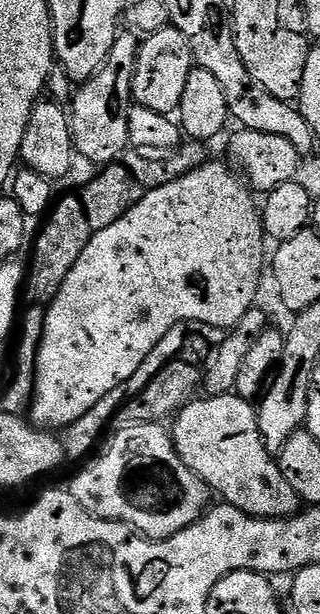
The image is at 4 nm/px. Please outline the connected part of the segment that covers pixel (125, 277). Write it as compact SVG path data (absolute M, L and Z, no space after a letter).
M210 159L205 165L191 169L186 175L182 175L162 187L147 190L144 198L138 203L134 203L134 207L130 207L130 211L126 211L126 215L122 215L122 219L118 219L118 223L110 223L110 227L93 232L90 243L86 243L86 251L82 251L82 255L78 255L78 263L74 263L74 267L70 267L70 275L66 275L66 283L62 283L58 295L52 298L46 309L44 334L40 340L40 349L36 353L34 396L30 401L33 417L31 420L37 426L60 431L74 424L76 420L82 419L98 403L100 397L114 391L114 387L118 387L119 384L129 384L136 377L138 367L142 367L146 355L150 355L150 351L154 351L155 345L175 324L197 321L200 325L213 325L216 329L231 331L242 317L257 304L256 292L260 289L260 276L263 273L265 276L266 273L264 218L258 208L258 201L255 201L257 198L254 196L253 190L237 176L231 165L223 160L220 160L221 162L216 160L220 159Z

